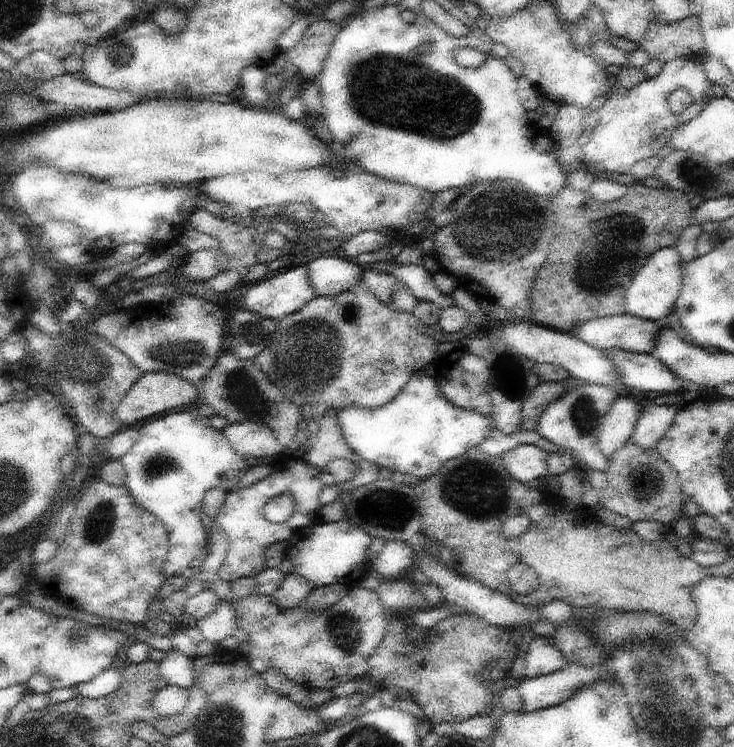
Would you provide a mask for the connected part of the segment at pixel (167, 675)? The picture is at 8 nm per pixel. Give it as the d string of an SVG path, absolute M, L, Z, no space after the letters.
M177 649L168 650L168 654L160 662L160 676L166 684L180 686L189 690L194 684L194 664L192 658Z

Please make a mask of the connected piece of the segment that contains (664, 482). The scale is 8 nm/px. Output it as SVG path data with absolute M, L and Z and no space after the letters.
M627 443L609 460L608 486L599 492L599 508L629 518L633 523L656 520L669 525L680 518L685 501L678 474L655 449L644 450L638 444Z

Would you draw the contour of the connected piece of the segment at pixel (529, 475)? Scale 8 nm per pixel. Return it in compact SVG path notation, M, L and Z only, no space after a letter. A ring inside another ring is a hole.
M522 444L500 456L506 472L522 483L549 475L548 458L546 450L532 444Z

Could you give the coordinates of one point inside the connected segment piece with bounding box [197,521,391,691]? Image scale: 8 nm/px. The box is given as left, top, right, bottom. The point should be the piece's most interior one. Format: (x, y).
(319, 649)

